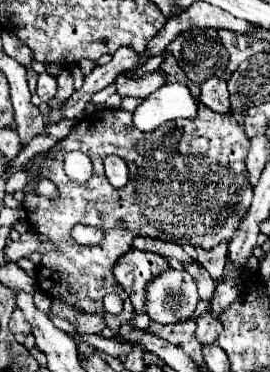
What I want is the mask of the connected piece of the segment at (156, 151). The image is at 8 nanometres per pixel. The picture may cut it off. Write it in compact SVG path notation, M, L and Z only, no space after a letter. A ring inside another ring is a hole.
M203 106L199 112L199 118L195 118L195 122L173 120L171 132L169 132L169 128L163 128L163 126L155 128L153 132L141 132L133 126L131 116L125 118L123 114L117 114L111 120L111 128L105 132L105 110L107 108L95 110L95 112L87 114L83 120L79 120L73 126L71 134L57 142L57 150L53 146L47 152L41 152L35 156L35 158L41 158L43 164L39 164L39 172L33 174L33 180L29 184L25 184L25 188L23 188L23 192L25 192L23 206L27 210L27 222L29 222L31 230L35 230L35 234L41 240L41 266L37 268L37 286L55 300L63 300L73 308L91 310L91 312L103 312L103 296L105 294L109 294L109 292L119 294L123 298L123 312L121 314L105 312L105 318L107 318L105 322L111 328L113 338L119 338L119 328L135 316L135 310L129 302L129 296L125 294L121 284L115 280L113 266L131 248L133 238L143 234L143 236L151 236L151 238L163 238L167 242L191 244L191 246L201 246L201 248L209 250L215 244L219 244L223 240L229 242L233 238L233 234L237 232L239 220L243 218L243 214L247 212L247 208L251 204L253 190L251 190L251 186L247 186L247 168L243 166L243 158L247 156L247 150L249 150L249 138L245 136L243 128L237 124L237 120L231 114L229 116L217 114L217 112L209 110L207 106ZM71 150L79 150L91 158L93 176L85 184L73 182L63 170L63 156ZM107 154L115 154L115 156L123 158L129 168L127 186L123 186L123 188L109 186L111 192L103 192L103 182L107 182L105 172L103 172L103 160ZM43 178L51 180L57 186L59 200L53 202L49 198L43 198L37 194L35 184ZM75 224L101 228L105 232L103 242L99 246L77 244L71 238L71 230Z

